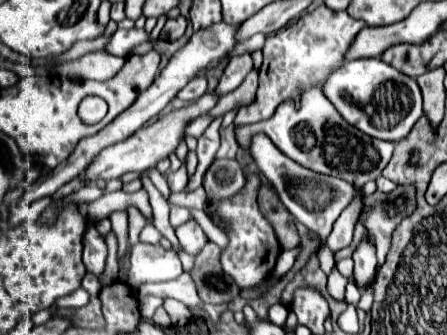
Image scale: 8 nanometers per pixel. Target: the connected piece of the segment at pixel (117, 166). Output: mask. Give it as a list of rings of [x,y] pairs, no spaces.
[[[206,92],[200,100],[180,108],[180,110],[174,110],[166,116],[162,116],[158,122],[154,124],[148,124],[148,126],[142,126],[136,134],[132,134],[130,138],[106,148],[100,152],[100,156],[94,158],[94,162],[86,168],[84,176],[88,178],[88,182],[96,182],[96,180],[110,180],[110,178],[120,178],[122,174],[126,172],[146,172],[150,168],[154,168],[160,160],[166,160],[172,152],[176,152],[178,144],[184,140],[184,130],[188,126],[188,122],[208,114],[214,106],[218,104],[218,94],[214,92]]]

